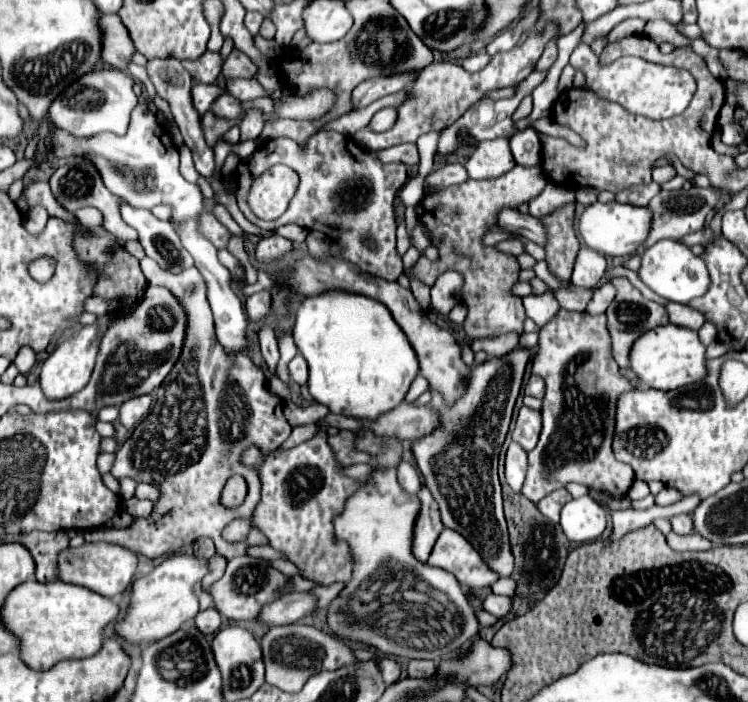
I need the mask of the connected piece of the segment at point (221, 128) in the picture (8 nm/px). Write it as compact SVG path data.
M211 112L205 114L201 118L201 122L203 122L203 130L205 130L205 138L207 138L209 146L215 144L215 140L219 138L219 134L225 134L231 126L235 126L235 122L225 122L221 118L215 118Z

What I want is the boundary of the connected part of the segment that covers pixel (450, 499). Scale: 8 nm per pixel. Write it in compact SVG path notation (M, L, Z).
M515 348L505 356L489 356L485 362L473 364L463 394L453 404L447 404L443 394L431 388L429 406L437 412L437 428L411 442L425 486L439 504L441 522L467 538L485 558L487 566L497 570L501 578L511 574L513 554L509 550L507 524L503 518L497 460L529 358L531 350Z

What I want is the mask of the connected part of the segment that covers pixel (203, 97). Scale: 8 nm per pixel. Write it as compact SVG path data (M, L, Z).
M195 84L193 86L193 104L197 106L197 112L199 114L209 112L213 102L225 92L227 92L227 88L221 88L217 84Z

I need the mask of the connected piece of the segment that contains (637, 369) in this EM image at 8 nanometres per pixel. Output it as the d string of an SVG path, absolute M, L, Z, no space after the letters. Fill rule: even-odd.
M667 324L649 334L643 334L631 354L631 370L641 378L643 384L657 390L675 390L693 382L699 382L707 376L707 346L699 340L697 330Z

